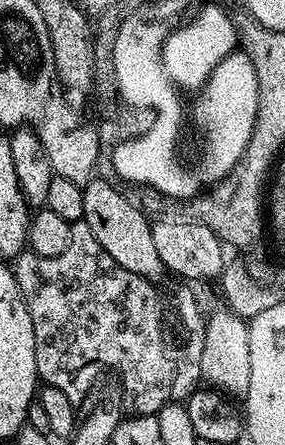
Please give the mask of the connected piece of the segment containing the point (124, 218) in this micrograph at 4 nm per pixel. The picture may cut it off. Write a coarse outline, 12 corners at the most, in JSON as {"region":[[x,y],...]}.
{"region":[[93,177],[84,220],[102,251],[147,281],[166,270],[153,223]]}

